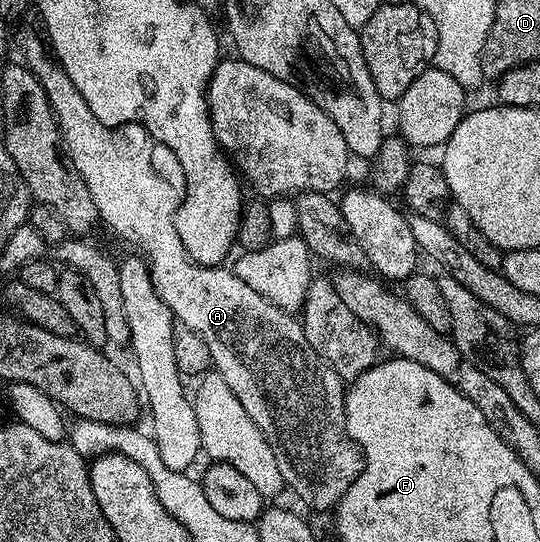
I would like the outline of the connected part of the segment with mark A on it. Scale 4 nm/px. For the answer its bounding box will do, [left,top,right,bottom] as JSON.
[21,36,363,513]

